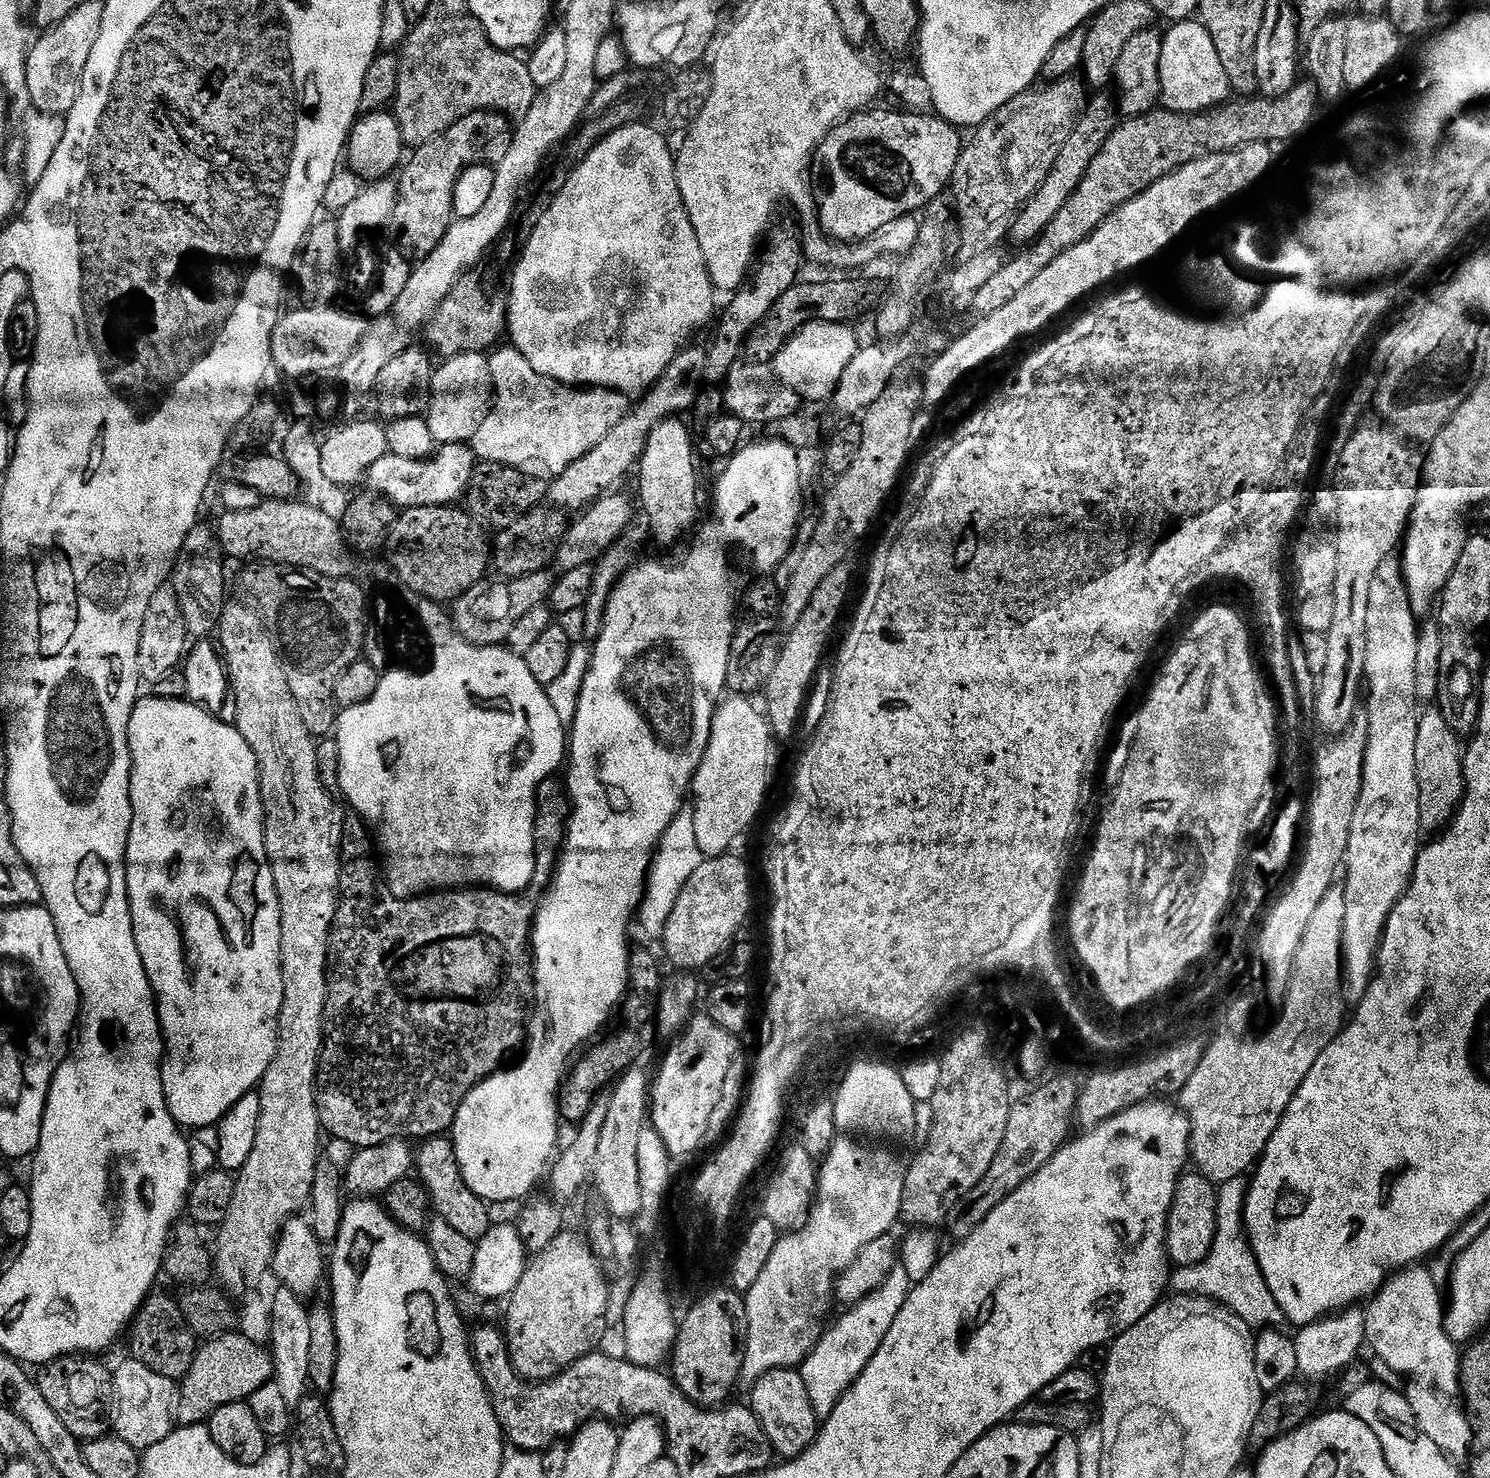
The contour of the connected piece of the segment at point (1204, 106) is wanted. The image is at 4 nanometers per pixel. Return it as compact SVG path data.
M1185 18L1171 27L1162 46L1159 103L1169 112L1185 114L1199 114L1225 103L1230 96L1228 74L1207 24L1196 18Z

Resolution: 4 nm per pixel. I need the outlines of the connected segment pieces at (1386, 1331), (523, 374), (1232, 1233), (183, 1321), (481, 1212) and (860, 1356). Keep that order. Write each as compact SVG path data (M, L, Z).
M1409 1266L1395 1273L1367 1305L1365 1332L1374 1356L1386 1362L1386 1366L1392 1368L1396 1374L1409 1372L1412 1378L1425 1378L1437 1389L1452 1390L1448 1388L1454 1387L1456 1383L1460 1384L1462 1380L1462 1352L1456 1349L1459 1348L1457 1341L1448 1333L1446 1296L1440 1290L1441 1285L1434 1280L1427 1267Z
M515 346L497 347L487 361L491 383L494 385L494 403L488 417L480 424L480 429L472 437L470 444L481 461L490 464L511 464L513 466L532 466L540 463L549 468L552 474L559 474L571 466L576 459L582 458L592 448L598 446L629 411L625 393L592 388L585 390L580 386L562 384L551 376L543 376Z
M1244 1176L1223 1181L1219 1185L1214 1246L1202 1262L1177 1267L1171 1273L1170 1284L1173 1289L1176 1287L1175 1291L1181 1296L1204 1296L1208 1300L1215 1300L1245 1325L1264 1330L1269 1326L1280 1326L1280 1323L1285 1323L1286 1317L1266 1282L1264 1271L1256 1260L1256 1252L1252 1249L1252 1241L1248 1239L1248 1229L1244 1226L1244 1202L1248 1199L1249 1187L1249 1181Z
M158 1293L149 1295L133 1321L132 1340L136 1348L134 1356L135 1359L154 1369L156 1373L179 1381L193 1365L200 1342L199 1339L196 1340L181 1306L172 1297Z
M443 1135L434 1136L423 1141L424 1146L419 1148L414 1158L414 1168L418 1180L426 1187L434 1203L435 1209L440 1210L439 1215L447 1221L458 1234L466 1234L473 1242L479 1242L494 1226L494 1219L488 1213L489 1205L469 1188L464 1179L460 1163L456 1157L456 1150L451 1139Z
M897 1266L888 1278L876 1290L869 1294L855 1307L849 1307L845 1316L836 1325L825 1327L811 1354L804 1357L802 1371L806 1390L810 1390L810 1402L814 1402L814 1410L821 1418L827 1418L848 1391L849 1386L866 1370L870 1358L878 1354L886 1334L894 1326L894 1318L902 1314L902 1306L906 1306L908 1296L914 1287L913 1277L903 1266Z

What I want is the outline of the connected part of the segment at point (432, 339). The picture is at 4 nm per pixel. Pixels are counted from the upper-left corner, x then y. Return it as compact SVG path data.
M495 293L494 306L496 308L488 308L484 298L480 298L480 294L468 298L454 298L448 295L425 325L426 338L444 358L487 353L500 342L498 340L501 336L503 338L507 331L507 297L503 293Z

